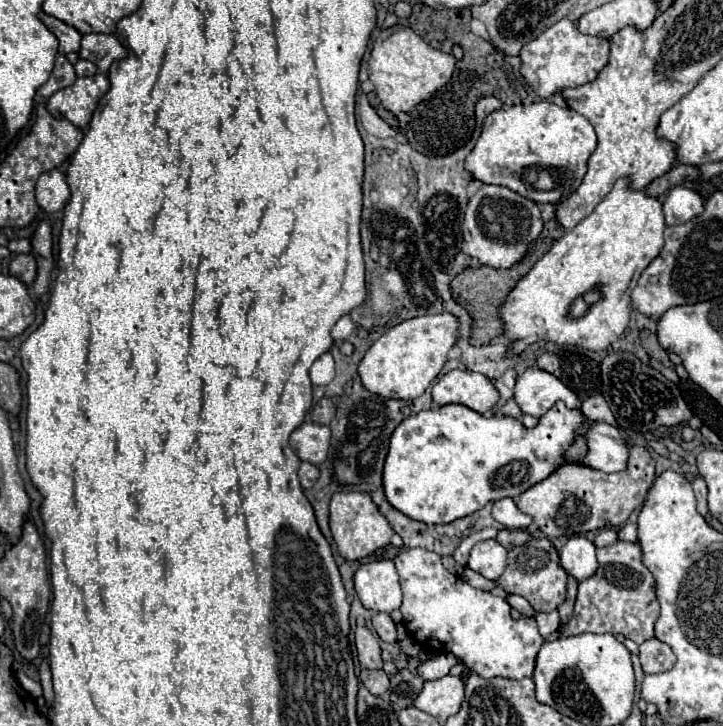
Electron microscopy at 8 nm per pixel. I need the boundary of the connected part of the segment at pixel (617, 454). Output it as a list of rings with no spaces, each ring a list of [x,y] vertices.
[[[594,422],[586,432],[588,454],[584,464],[602,472],[622,472],[628,466],[628,442],[622,434],[604,422]]]

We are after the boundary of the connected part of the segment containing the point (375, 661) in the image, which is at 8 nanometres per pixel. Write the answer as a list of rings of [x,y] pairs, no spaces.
[[[366,626],[356,628],[356,648],[358,648],[358,660],[364,668],[382,668],[378,640]]]

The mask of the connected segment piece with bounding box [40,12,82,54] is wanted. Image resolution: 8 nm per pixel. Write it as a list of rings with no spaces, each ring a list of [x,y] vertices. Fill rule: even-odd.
[[[40,12],[40,20],[56,34],[56,38],[60,40],[60,52],[68,54],[68,52],[78,52],[80,50],[80,40],[82,40],[82,34],[74,28],[74,26],[68,26],[64,24],[62,20],[54,18],[54,16],[48,16],[44,12]]]

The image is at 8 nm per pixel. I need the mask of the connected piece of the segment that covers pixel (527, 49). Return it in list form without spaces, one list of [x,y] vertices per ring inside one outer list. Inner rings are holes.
[[[562,18],[540,36],[530,40],[520,50],[520,74],[526,84],[536,92],[538,98],[552,98],[564,88],[574,88],[592,82],[600,70],[608,64],[610,40],[600,36],[586,36],[578,30],[578,26]]]

